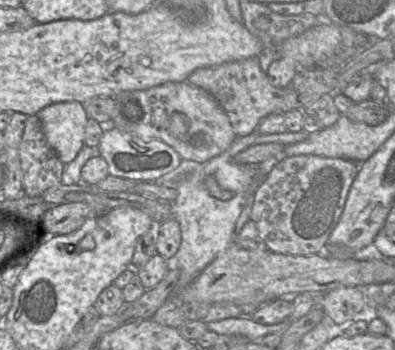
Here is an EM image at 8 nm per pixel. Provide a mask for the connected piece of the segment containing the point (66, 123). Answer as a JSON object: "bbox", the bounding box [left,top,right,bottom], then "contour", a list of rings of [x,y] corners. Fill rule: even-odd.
{"bbox":[37,103,88,164],"contour":[[[54,103],[40,110],[37,116],[49,146],[63,164],[72,162],[84,145],[88,117],[83,104]]]}

